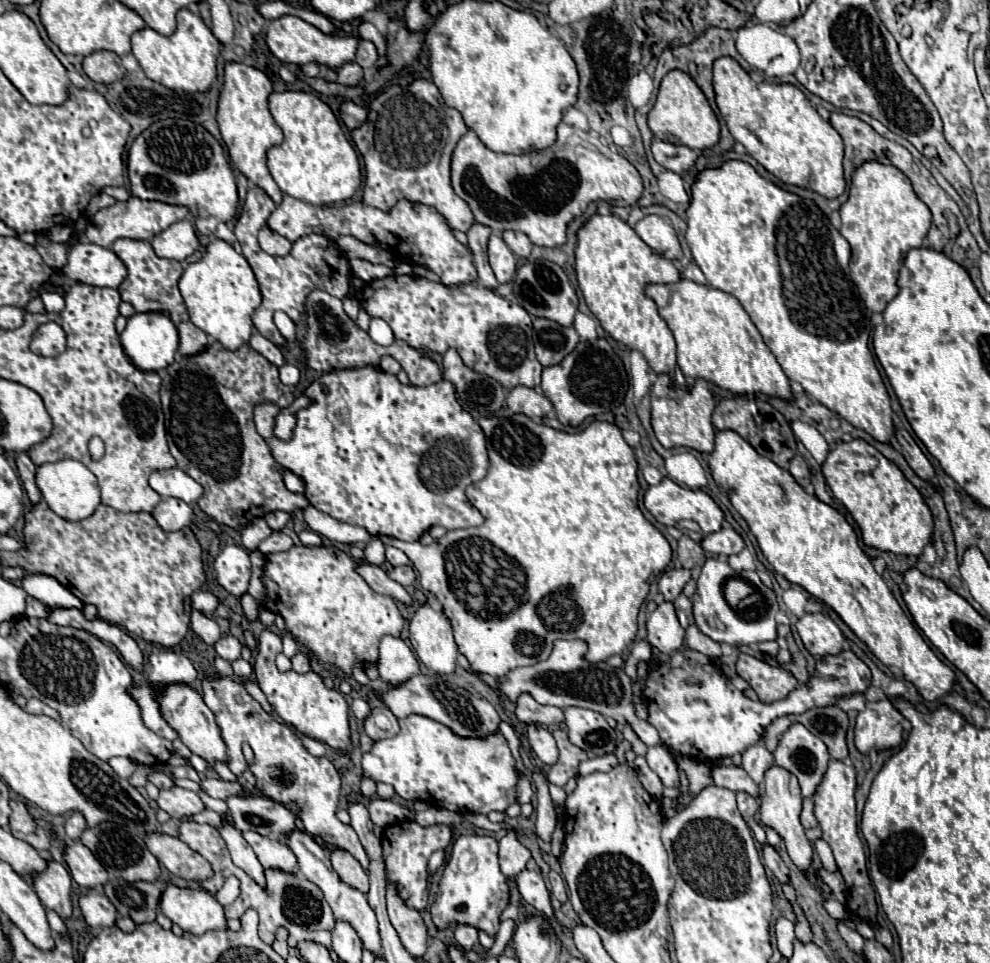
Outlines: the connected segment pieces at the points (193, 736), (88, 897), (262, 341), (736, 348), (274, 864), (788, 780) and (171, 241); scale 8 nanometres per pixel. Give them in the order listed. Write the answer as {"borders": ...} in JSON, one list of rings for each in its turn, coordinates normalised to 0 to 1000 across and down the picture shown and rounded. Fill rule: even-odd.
{"borders":[[[[176,710],[172,714],[166,714],[160,721],[160,729],[164,731],[164,744],[182,762],[182,768],[192,777],[194,783],[200,783],[212,795],[216,795],[218,791],[226,791],[226,793],[230,791],[228,773],[224,768],[220,752],[216,748],[216,739],[206,731],[204,723],[196,714],[186,712],[186,710]]],[[[85,926],[81,930],[81,945],[91,964],[113,964],[117,962],[117,943],[103,926]]],[[[255,347],[255,351],[251,353],[251,359],[257,361],[261,368],[265,368],[269,374],[273,374],[275,378],[279,380],[285,380],[287,378],[287,370],[285,370],[285,363],[281,359],[277,359],[273,353],[269,353],[267,349],[263,347]]],[[[693,289],[681,297],[653,297],[653,305],[663,314],[667,328],[681,347],[685,380],[693,393],[711,393],[725,403],[747,411],[770,407],[774,411],[786,411],[792,417],[802,415],[796,390],[741,307],[717,297],[707,297]],[[679,305],[681,316],[677,316]]],[[[246,864],[244,868],[255,879],[255,883],[259,885],[259,889],[261,889],[261,893],[267,901],[277,901],[277,903],[283,903],[287,908],[297,908],[299,906],[301,893],[289,876],[283,876],[275,870],[263,868],[259,864]]],[[[780,795],[774,806],[772,806],[772,825],[768,831],[768,854],[772,858],[778,858],[780,862],[784,862],[788,866],[788,870],[794,876],[796,889],[798,893],[804,897],[804,901],[816,910],[818,908],[818,899],[820,899],[820,889],[822,889],[822,881],[818,876],[818,872],[812,866],[812,860],[806,852],[810,841],[810,827],[808,827],[808,818],[806,818],[806,810],[802,810],[802,806],[798,806],[798,802],[794,802],[792,798]]],[[[192,228],[176,231],[172,237],[154,247],[154,258],[162,268],[170,270],[188,270],[198,260],[204,260],[204,253],[196,241],[196,233]]]]}

